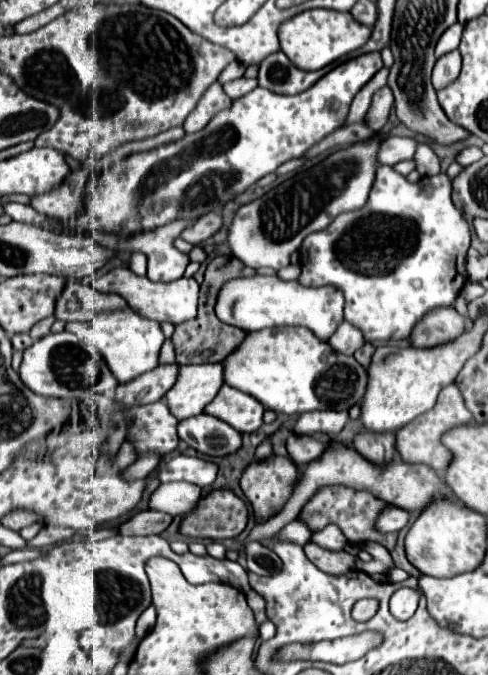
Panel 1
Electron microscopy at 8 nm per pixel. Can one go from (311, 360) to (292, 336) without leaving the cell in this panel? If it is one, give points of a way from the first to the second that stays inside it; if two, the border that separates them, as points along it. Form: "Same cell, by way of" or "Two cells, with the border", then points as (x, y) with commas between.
Same cell, by way of (304, 348)

